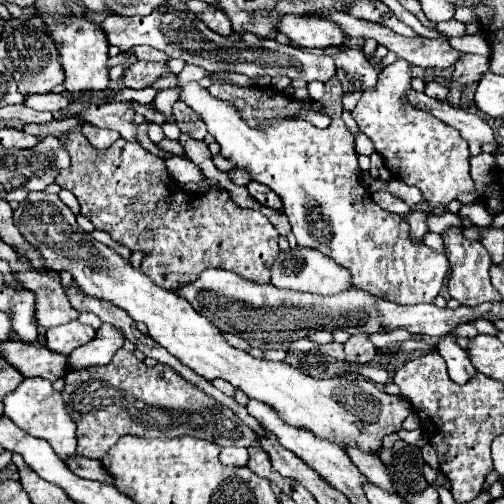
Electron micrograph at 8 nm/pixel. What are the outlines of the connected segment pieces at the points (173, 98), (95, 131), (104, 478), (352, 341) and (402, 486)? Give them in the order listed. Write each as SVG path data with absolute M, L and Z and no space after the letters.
M171 88L169 90L160 91L153 104L156 111L162 113L166 117L167 123L176 123L172 114L173 104L179 99L179 88Z
M87 122L83 124L81 132L83 132L83 136L91 142L91 146L95 146L95 148L99 148L99 150L109 148L115 140L119 140L119 132L115 132L115 130L103 130L103 128L95 128L93 124L87 124Z
M69 456L67 458L67 466L81 478L87 478L87 480L99 480L99 482L107 482L107 484L113 484L111 476L107 476L107 472L103 470L101 462L99 460L91 460L87 456Z
M351 336L343 346L345 346L345 360L347 362L367 364L377 354L375 346L367 338L361 338L361 336Z
M395 432L383 436L379 458L387 466L397 494L407 500L413 494L419 494L427 488L423 476L423 458L417 446L403 442Z

